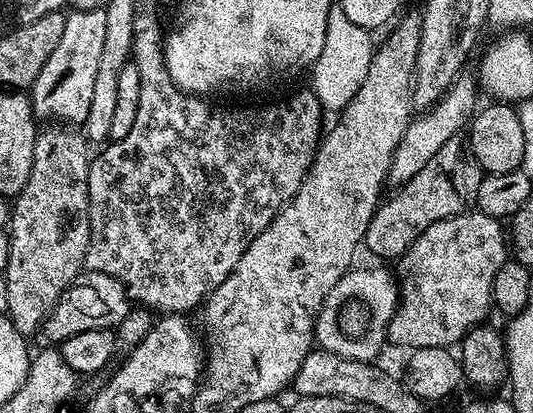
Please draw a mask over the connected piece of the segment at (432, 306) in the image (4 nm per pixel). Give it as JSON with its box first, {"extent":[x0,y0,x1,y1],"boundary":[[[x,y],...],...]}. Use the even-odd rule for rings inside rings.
{"extent":[387,211,509,351],"boundary":[[[468,211],[466,213],[458,213],[456,217],[449,219],[441,219],[437,223],[433,223],[433,227],[425,227],[425,231],[421,235],[417,235],[417,239],[407,248],[406,253],[401,258],[403,264],[403,277],[401,273],[401,296],[399,299],[399,307],[396,309],[393,319],[387,325],[387,336],[390,344],[404,345],[407,351],[417,349],[441,349],[444,347],[455,347],[462,342],[463,336],[468,333],[475,325],[486,322],[488,320],[487,312],[492,312],[492,295],[493,281],[497,278],[497,273],[501,267],[509,259],[509,237],[505,232],[505,225],[498,217],[490,217],[478,211]]]}

